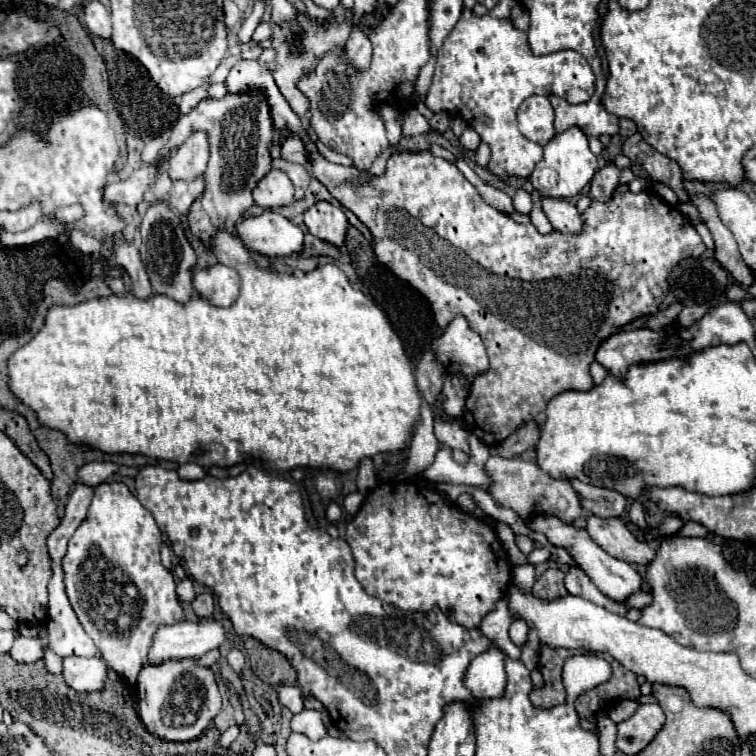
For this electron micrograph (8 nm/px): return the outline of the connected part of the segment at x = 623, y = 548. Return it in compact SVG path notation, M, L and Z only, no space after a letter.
M590 516L586 530L602 550L618 560L648 564L654 558L656 542L638 542L620 518L602 520L598 516Z

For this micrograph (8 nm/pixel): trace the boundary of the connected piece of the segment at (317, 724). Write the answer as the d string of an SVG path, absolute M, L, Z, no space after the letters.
M302 710L300 714L294 714L290 726L292 726L292 732L306 734L310 740L320 740L322 736L328 736L322 724L322 714L316 710Z

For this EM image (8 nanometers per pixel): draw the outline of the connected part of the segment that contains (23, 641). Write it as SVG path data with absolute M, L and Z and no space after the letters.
M16 636L14 646L10 648L10 656L12 656L18 664L30 664L30 662L36 662L38 658L44 656L44 644L48 644L48 640Z

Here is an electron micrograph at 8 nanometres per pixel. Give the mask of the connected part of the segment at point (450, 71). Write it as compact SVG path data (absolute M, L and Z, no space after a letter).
M464 10L462 18L444 42L444 46L438 52L436 72L432 86L426 96L426 106L432 112L446 112L460 116L468 122L472 130L476 130L492 150L492 158L488 164L488 172L498 178L528 178L536 166L538 160L542 160L542 146L524 138L518 132L516 122L516 110L518 106L532 94L554 94L570 102L570 104L584 104L594 96L594 72L588 64L588 60L574 52L574 50L562 50L548 56L532 56L524 30L518 30L512 20L500 20L492 16L478 16L470 10Z

